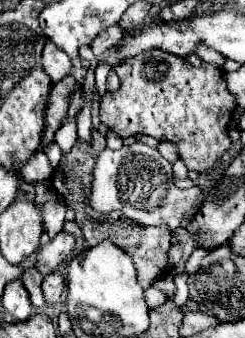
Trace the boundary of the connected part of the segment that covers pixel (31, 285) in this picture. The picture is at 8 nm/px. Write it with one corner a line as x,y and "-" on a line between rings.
29,267
29,269
25,269
25,271
23,271
21,281
23,281
25,289
29,291
31,303
33,303
35,307
43,307
43,303
45,303
45,301
43,301
41,289
39,289
39,285
41,285
41,281
43,281
43,275
41,275
35,267

